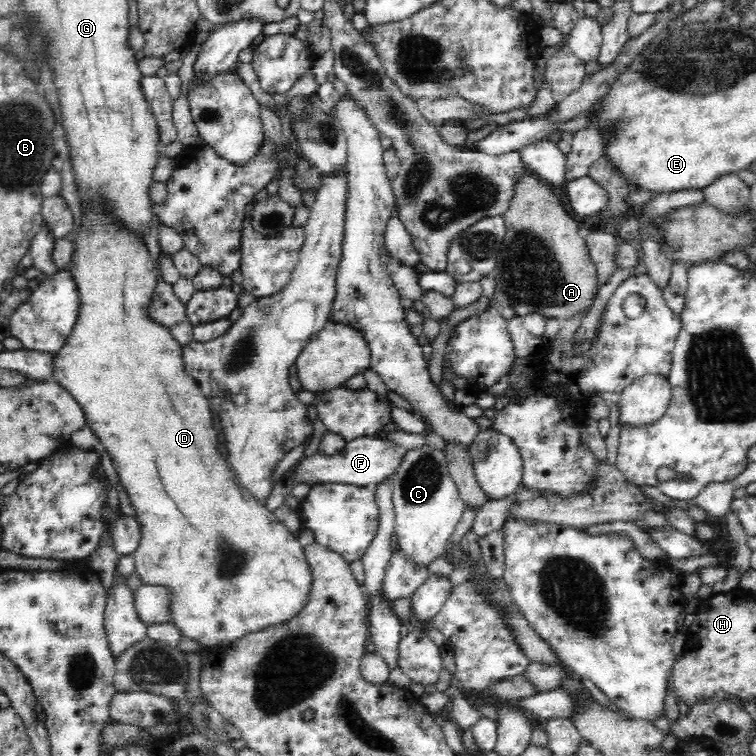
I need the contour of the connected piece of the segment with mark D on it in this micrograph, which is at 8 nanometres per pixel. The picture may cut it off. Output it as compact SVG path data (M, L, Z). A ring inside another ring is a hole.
M83 210L82 225L78 235L73 240L73 253L67 270L74 275L78 283L80 294L79 314L71 333L67 336L65 345L54 354L54 382L60 384L65 391L75 398L76 403L84 410L88 426L98 437L99 449L104 449L118 474L119 481L125 488L129 501L136 511L136 521L140 524L140 540L135 552L132 554L136 574L140 582L146 586L163 586L169 590L169 609L171 615L169 622L178 627L181 636L196 640L202 647L217 648L236 639L258 633L270 625L282 625L298 616L312 596L312 570L305 558L304 549L298 537L288 531L282 522L279 522L265 506L258 504L256 498L250 496L243 488L233 482L232 473L228 464L218 452L218 434L214 430L212 412L209 401L197 383L184 372L184 361L181 360L181 345L172 337L170 329L156 324L148 315L148 304L152 300L154 288L158 284L158 272L154 261L148 253L148 247L129 236L113 218L97 212L97 210Z

